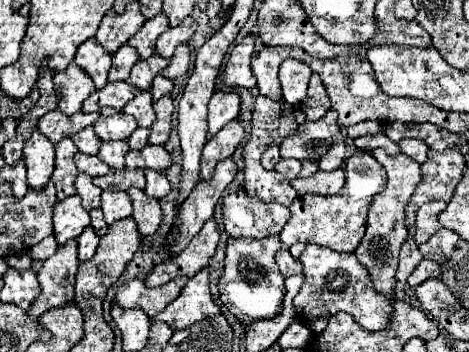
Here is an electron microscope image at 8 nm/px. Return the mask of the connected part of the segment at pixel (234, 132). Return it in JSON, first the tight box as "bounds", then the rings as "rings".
{"bounds":[200,120,246,180],"rings":[[[232,120],[228,122],[228,126],[224,126],[214,138],[210,138],[202,150],[202,170],[200,170],[200,178],[208,180],[212,176],[212,170],[216,166],[216,162],[220,162],[220,158],[228,158],[234,154],[236,146],[244,140],[246,132],[240,120]]]}

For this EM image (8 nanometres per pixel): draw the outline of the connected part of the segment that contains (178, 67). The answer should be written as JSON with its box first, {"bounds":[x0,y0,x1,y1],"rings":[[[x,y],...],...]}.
{"bounds":[160,44,190,78],"rings":[[[180,44],[170,60],[170,64],[160,72],[162,76],[168,76],[168,78],[178,78],[182,74],[186,74],[190,68],[190,48],[188,44]]]}

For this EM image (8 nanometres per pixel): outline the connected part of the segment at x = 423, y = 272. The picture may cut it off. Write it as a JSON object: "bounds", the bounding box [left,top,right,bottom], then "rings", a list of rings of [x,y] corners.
{"bounds":[408,260,440,288],"rings":[[[422,260],[422,262],[414,268],[414,272],[410,274],[408,284],[414,288],[414,286],[422,284],[424,280],[428,280],[428,278],[432,278],[432,276],[438,276],[438,274],[440,274],[438,262],[434,262],[434,260]]]}

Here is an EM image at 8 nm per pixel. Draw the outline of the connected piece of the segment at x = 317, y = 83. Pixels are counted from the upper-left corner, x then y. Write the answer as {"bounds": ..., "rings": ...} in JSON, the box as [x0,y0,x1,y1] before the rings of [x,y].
{"bounds":[298,74,330,120],"rings":[[[312,74],[310,84],[308,84],[308,94],[298,104],[298,108],[306,114],[306,120],[318,120],[330,110],[330,100],[318,74]]]}

